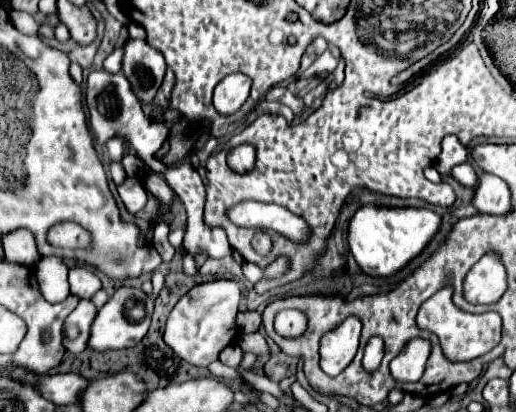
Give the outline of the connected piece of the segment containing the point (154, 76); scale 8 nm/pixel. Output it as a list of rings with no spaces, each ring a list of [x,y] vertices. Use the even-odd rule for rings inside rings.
[[[129,40],[125,46],[123,74],[129,78],[141,102],[151,102],[159,90],[167,64],[163,54],[145,40]]]

